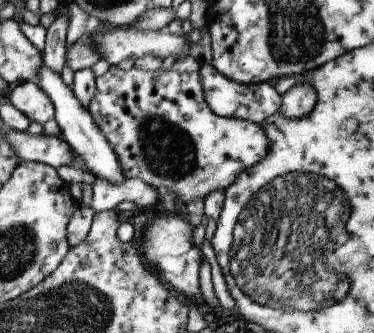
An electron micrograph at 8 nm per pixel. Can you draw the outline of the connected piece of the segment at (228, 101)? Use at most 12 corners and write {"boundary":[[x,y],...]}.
{"boundary":[[200,65],[213,114],[263,125],[277,112],[272,82],[237,84]]}

